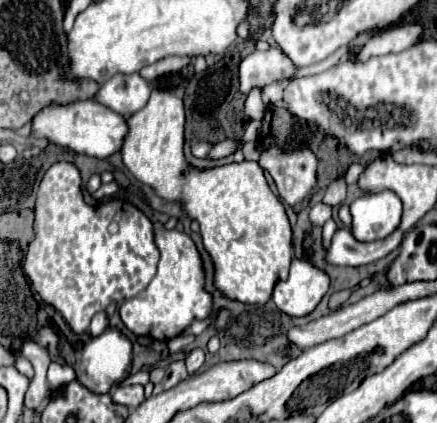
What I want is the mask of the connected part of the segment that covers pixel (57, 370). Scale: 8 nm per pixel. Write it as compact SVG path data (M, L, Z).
M51 362L49 364L49 372L47 372L47 382L51 388L59 388L65 386L67 382L71 382L75 378L75 372L71 366L67 364L59 364L59 362Z

